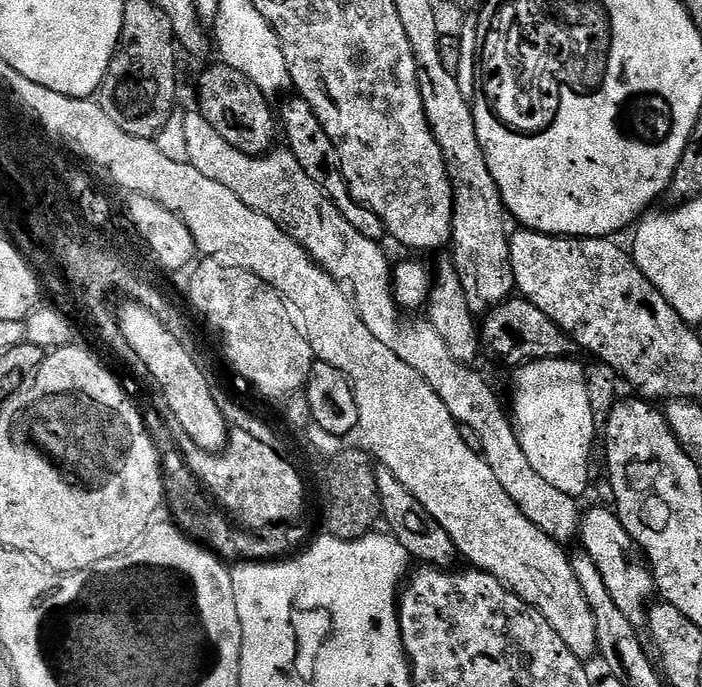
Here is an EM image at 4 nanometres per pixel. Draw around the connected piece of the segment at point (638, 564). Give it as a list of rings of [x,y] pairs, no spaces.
[[[611,507],[592,508],[581,515],[578,544],[590,558],[590,562],[598,566],[598,574],[602,576],[602,582],[606,584],[606,590],[614,600],[614,606],[618,606],[618,610],[629,618],[635,617],[635,612],[643,613],[646,605],[653,599],[652,592],[654,596],[652,573],[647,563],[638,558],[630,534],[626,534],[622,522]]]

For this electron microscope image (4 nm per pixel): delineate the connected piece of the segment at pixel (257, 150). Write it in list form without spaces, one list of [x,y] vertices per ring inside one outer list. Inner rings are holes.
[[[216,62],[213,68],[208,68],[200,76],[200,89],[196,96],[200,99],[198,111],[200,115],[214,126],[234,150],[247,156],[263,156],[273,147],[272,139],[278,136],[278,120],[274,115],[269,99],[258,90],[246,77],[223,62]]]

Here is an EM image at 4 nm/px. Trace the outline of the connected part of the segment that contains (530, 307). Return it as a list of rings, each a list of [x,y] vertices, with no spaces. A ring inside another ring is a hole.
[[[509,298],[491,309],[479,325],[478,337],[484,352],[486,350],[500,360],[509,360],[512,366],[534,360],[559,360],[567,357],[570,349],[570,341],[563,330],[546,314],[542,314],[538,306],[523,298]]]

